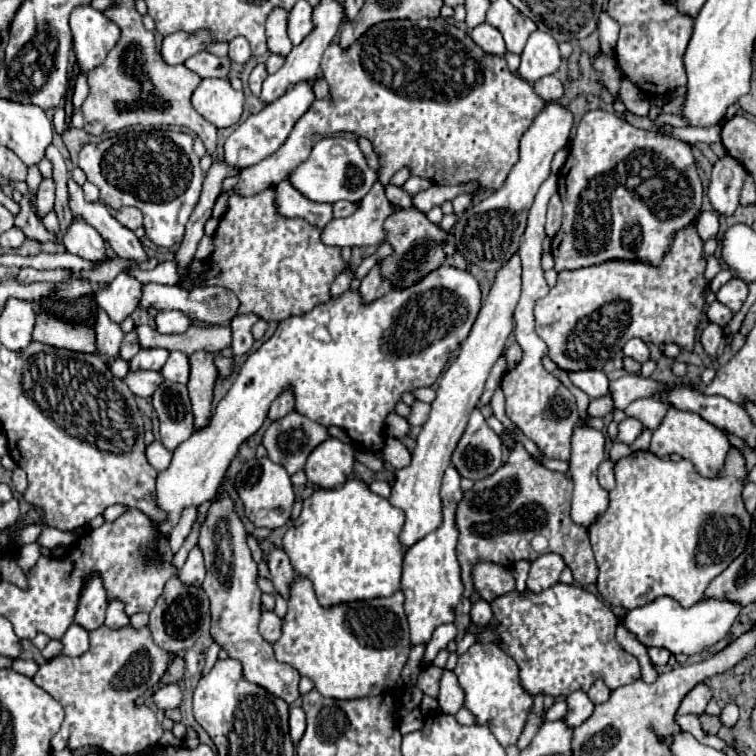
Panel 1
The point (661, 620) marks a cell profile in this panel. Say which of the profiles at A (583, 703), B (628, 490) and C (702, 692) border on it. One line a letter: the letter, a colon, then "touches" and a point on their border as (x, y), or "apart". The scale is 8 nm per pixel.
A: apart
B: touches (670, 597)
C: apart

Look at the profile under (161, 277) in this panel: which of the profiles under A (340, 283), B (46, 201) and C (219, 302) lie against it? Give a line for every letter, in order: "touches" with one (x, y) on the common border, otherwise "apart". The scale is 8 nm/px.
A: apart
B: apart
C: touches (160, 283)

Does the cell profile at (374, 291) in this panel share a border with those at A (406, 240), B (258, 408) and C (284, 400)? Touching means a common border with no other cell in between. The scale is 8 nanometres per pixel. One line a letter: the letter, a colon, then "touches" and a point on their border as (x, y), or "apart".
A: touches (383, 277)
B: touches (373, 299)
C: apart

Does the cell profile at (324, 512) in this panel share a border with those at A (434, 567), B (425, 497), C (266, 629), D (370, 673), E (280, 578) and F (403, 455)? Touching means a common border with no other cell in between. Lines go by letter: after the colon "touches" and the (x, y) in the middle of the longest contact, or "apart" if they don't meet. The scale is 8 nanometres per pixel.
A: touches (401, 569)
B: touches (404, 522)
C: apart
D: touches (340, 602)
E: touches (289, 559)
F: apart

